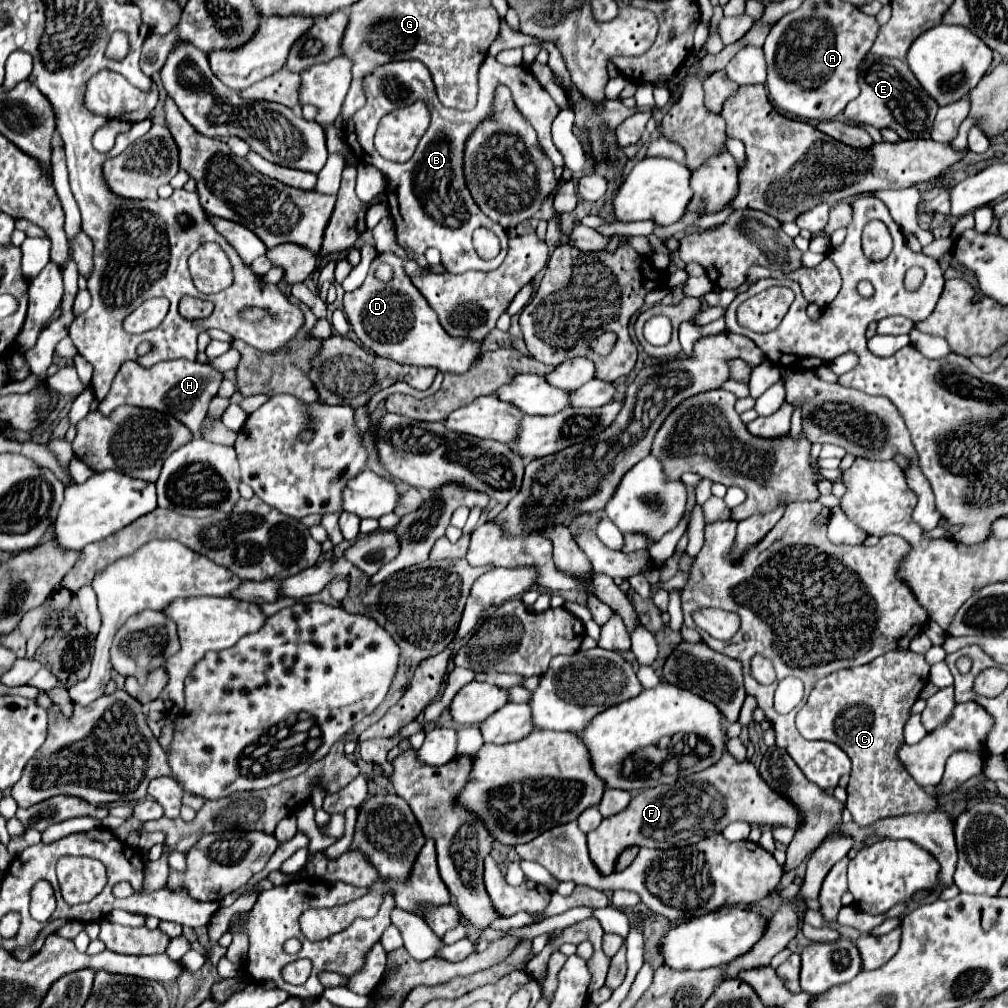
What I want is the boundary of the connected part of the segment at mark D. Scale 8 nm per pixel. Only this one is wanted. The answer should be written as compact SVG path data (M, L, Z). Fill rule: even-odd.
M379 253L371 263L365 283L355 291L345 293L343 303L345 315L359 341L381 357L405 365L437 367L443 373L469 371L469 367L481 357L481 341L451 337L445 333L445 329L439 325L437 313L429 307L427 299L417 291L417 287L413 287L411 279L403 271L403 259L395 253ZM379 263L389 263L395 271L389 285L375 279L375 269Z

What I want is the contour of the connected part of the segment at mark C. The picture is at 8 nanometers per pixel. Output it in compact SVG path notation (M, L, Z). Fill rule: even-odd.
M899 647L873 659L867 665L841 669L841 671L827 675L815 685L805 707L797 715L797 729L805 739L831 741L849 755L853 763L853 771L851 771L851 779L847 785L849 797L845 805L851 811L853 821L861 827L871 825L883 817L929 813L929 811L935 811L935 807L939 805L935 795L929 795L923 787L919 787L917 781L913 781L913 777L909 775L909 771L905 771L905 765L897 759L897 751L905 743L903 727L907 719L911 717L911 707L917 701L923 687L927 685L927 679L929 679L929 663L925 661L925 657L911 649Z

